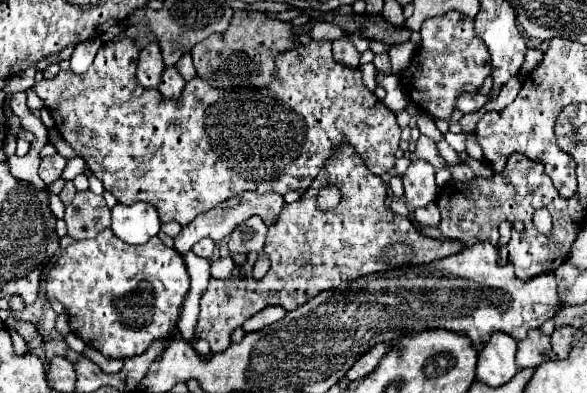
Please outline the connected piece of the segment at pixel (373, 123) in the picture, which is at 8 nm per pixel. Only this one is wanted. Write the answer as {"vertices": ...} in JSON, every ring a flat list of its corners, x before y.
{"vertices":[[120,38,116,42,108,42,104,44,92,66,88,68,88,72,84,74,74,74,72,70,60,70,52,80,40,80,34,84,36,94,40,96,40,100,44,102,46,110,52,114,54,118,54,128,60,132,60,136,84,158,84,162,90,166,90,170,94,172,94,176,104,184,104,188,116,196,116,200,120,204,134,204,134,202,148,202,154,208,158,208,158,216,162,222,178,222,180,226,188,226,198,214,212,210,216,204,232,198,232,194,240,194,246,190,252,192,276,192,276,194,286,194,288,190,306,190,312,184,312,178,320,172,320,168,326,166,326,160,332,156,332,146,336,146,336,142,340,142,342,138,348,138,348,142,356,148,356,152,360,154,360,158,366,162,368,170,376,176,384,176,388,172,392,172,394,164,396,164,396,150,398,150,398,142,400,142,400,128,396,124,396,114,392,110,388,110,384,106,384,102,380,102,362,82,362,72,360,68,344,68,344,64,338,64,332,58,332,42,330,40,312,40,308,44,300,44,292,50,284,50,276,56,276,72,274,78,270,80,268,86,264,88,248,88,248,92,240,90,218,90,212,88,206,80,200,80,198,76,192,78,190,82,186,82,184,92,180,96,180,104,174,104,172,98,160,96,160,92,156,88,140,88,138,80,136,80,136,60,140,56,140,46,136,40,132,38]]}

